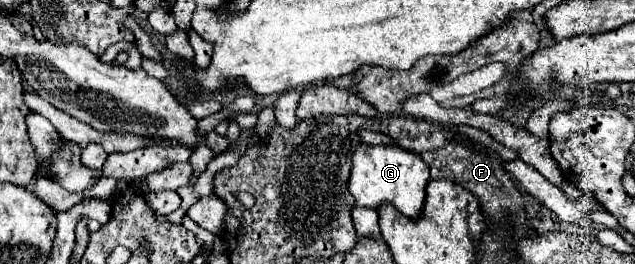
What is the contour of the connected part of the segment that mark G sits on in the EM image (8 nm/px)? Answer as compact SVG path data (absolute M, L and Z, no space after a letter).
M360 143L352 155L352 173L348 189L356 199L356 205L378 209L382 203L392 203L400 213L408 217L418 217L422 211L426 185L430 181L428 165L418 153L406 151L396 143L390 145L366 145Z

